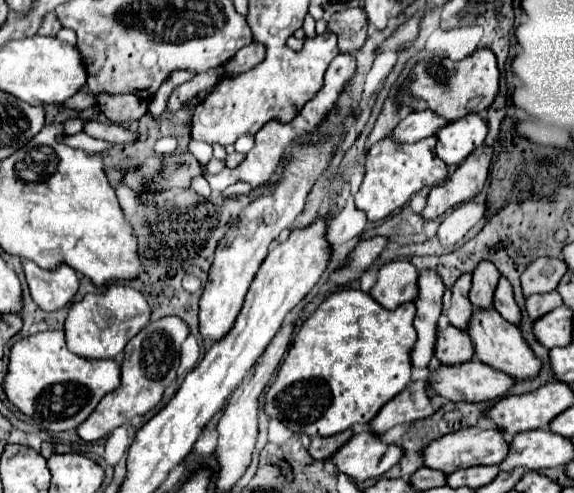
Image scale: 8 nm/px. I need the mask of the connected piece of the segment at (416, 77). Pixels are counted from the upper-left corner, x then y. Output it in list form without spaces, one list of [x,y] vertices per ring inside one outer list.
[[[476,49],[470,57],[464,57],[460,61],[428,57],[412,69],[406,87],[416,97],[416,103],[412,105],[416,111],[432,109],[434,113],[450,121],[462,119],[462,115],[468,113],[482,113],[494,103],[500,89],[500,71],[496,65],[496,55],[490,49]]]

